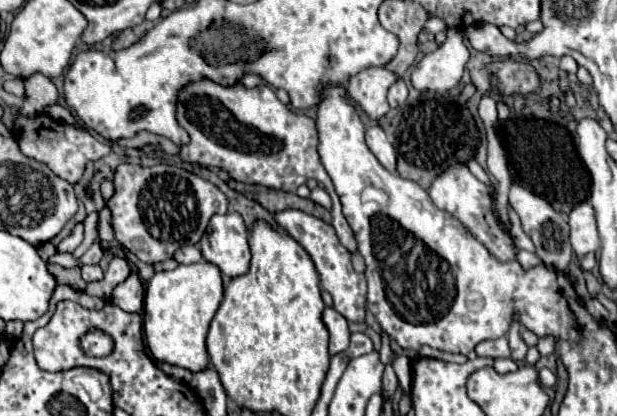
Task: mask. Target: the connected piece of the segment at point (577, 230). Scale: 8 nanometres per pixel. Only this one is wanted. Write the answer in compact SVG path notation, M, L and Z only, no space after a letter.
M582 201L570 211L570 241L578 257L586 253L596 253L600 249L600 237L594 219L594 207L588 201Z

